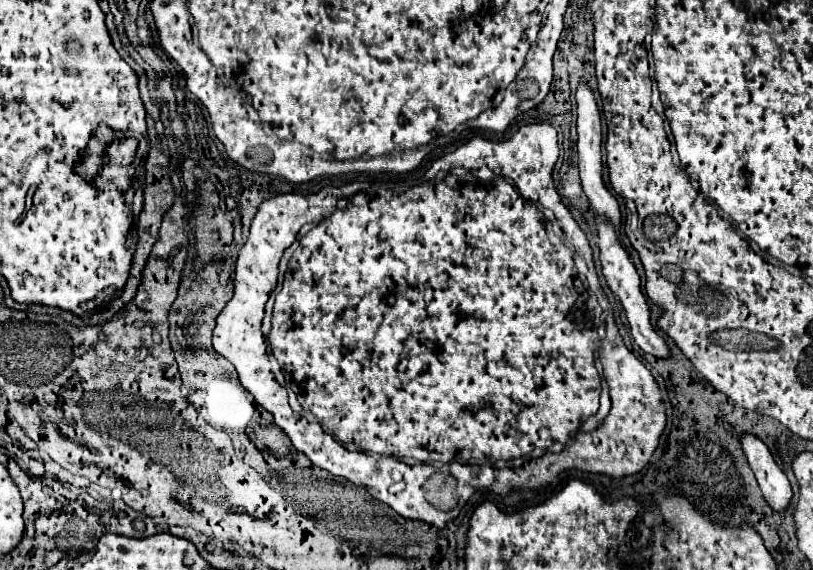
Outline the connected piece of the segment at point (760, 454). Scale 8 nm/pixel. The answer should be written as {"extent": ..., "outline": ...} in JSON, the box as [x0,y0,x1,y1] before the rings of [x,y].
{"extent":[742,435,792,511],"outline":[[[754,435],[742,437],[742,449],[758,479],[764,499],[776,511],[786,509],[792,499],[792,489],[790,489],[790,483],[788,483],[788,477],[784,475],[784,471],[774,463],[770,449]]]}

